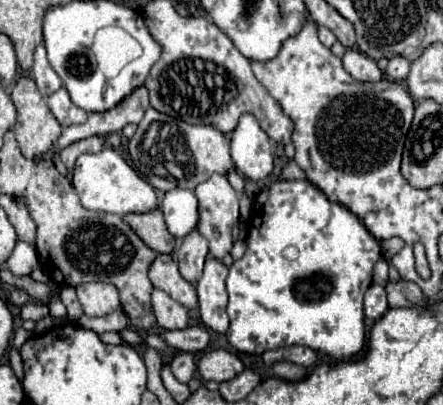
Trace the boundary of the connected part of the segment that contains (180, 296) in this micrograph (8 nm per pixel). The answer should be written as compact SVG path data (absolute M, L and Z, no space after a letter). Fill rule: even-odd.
M156 255L156 259L150 263L148 277L156 289L166 291L172 299L182 303L184 307L194 309L198 305L194 285L182 279L176 261L170 255Z

